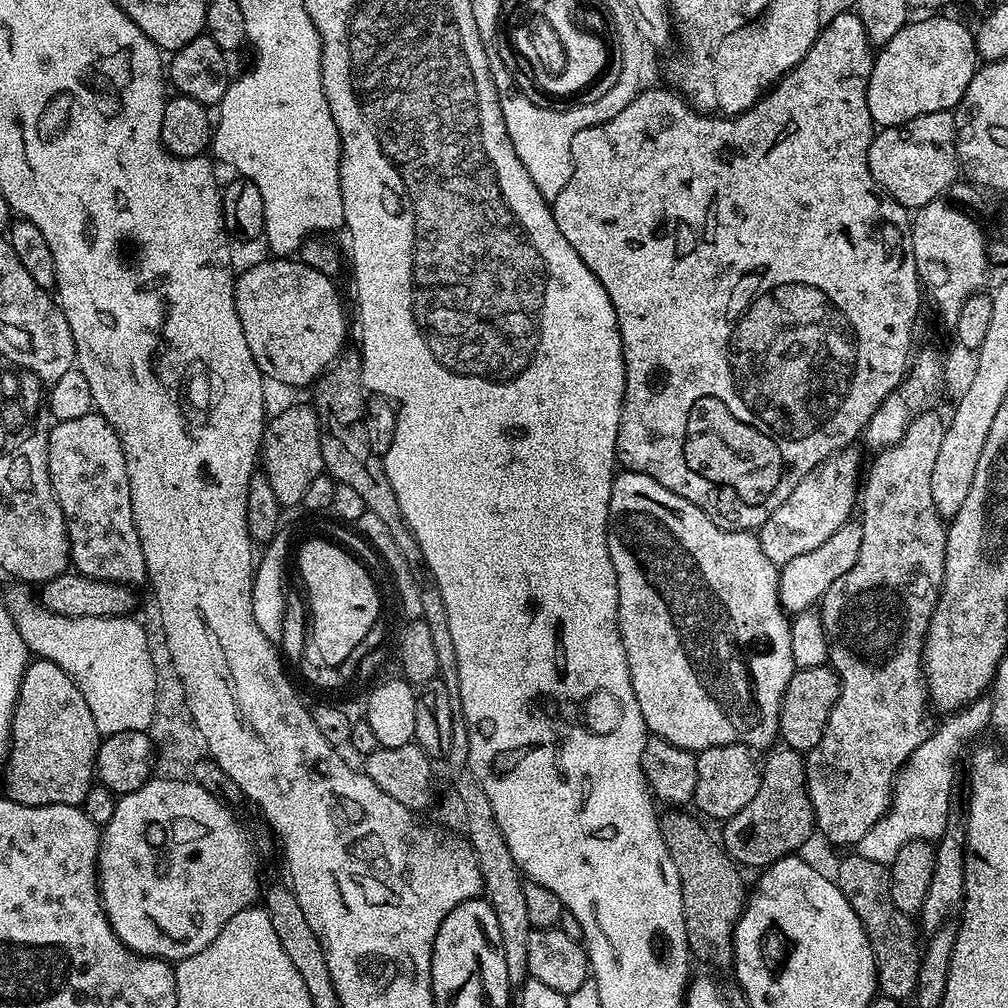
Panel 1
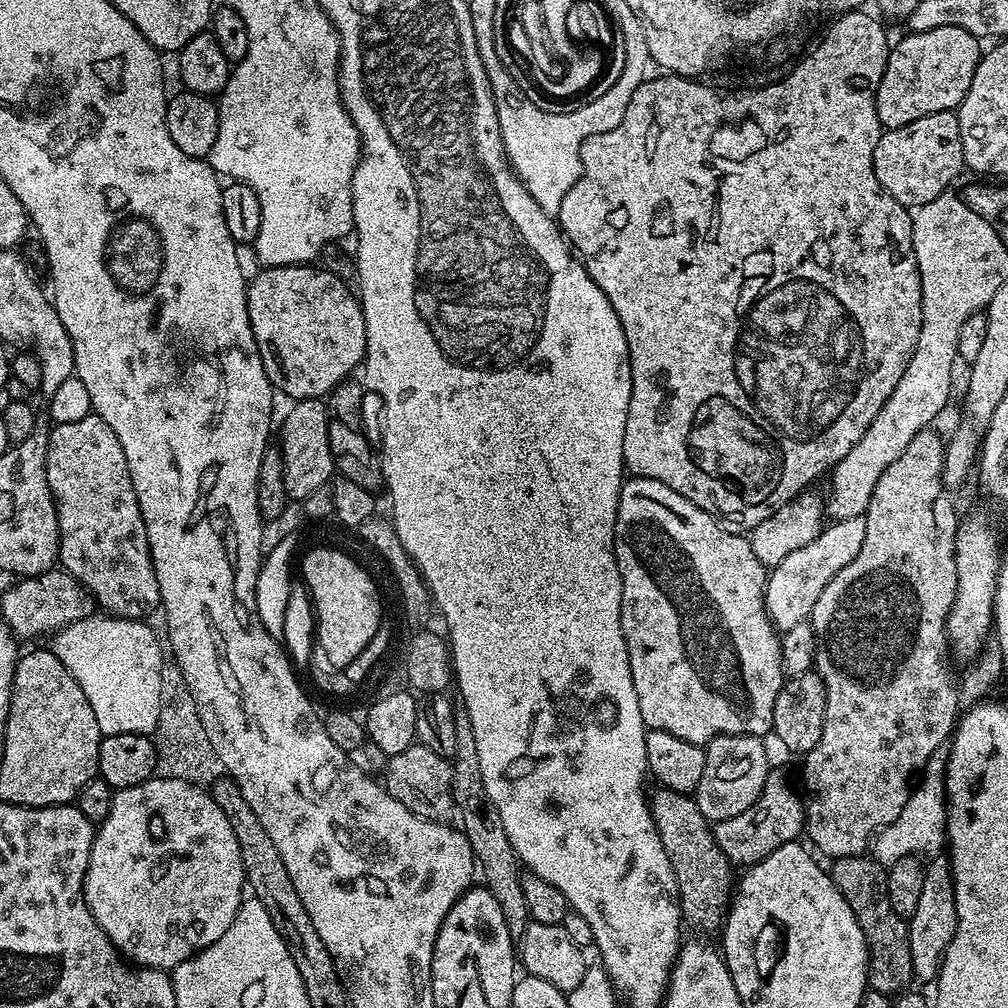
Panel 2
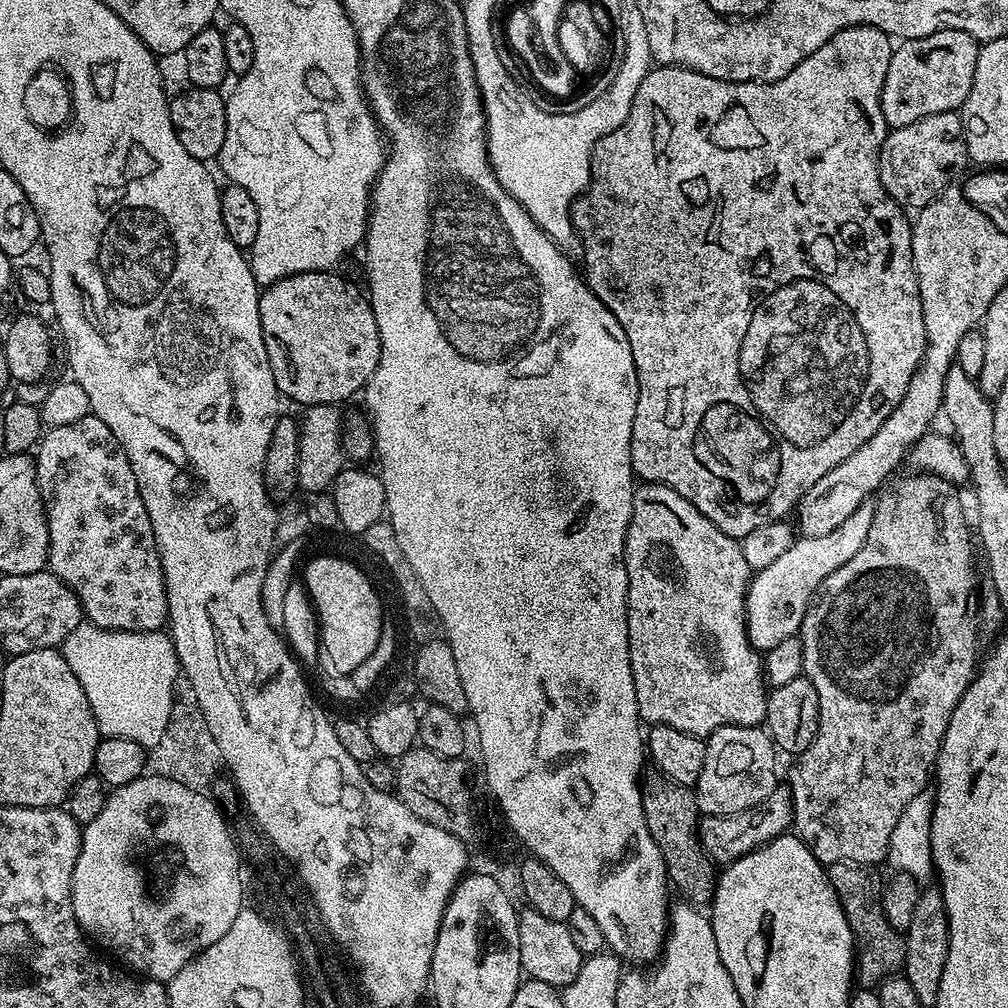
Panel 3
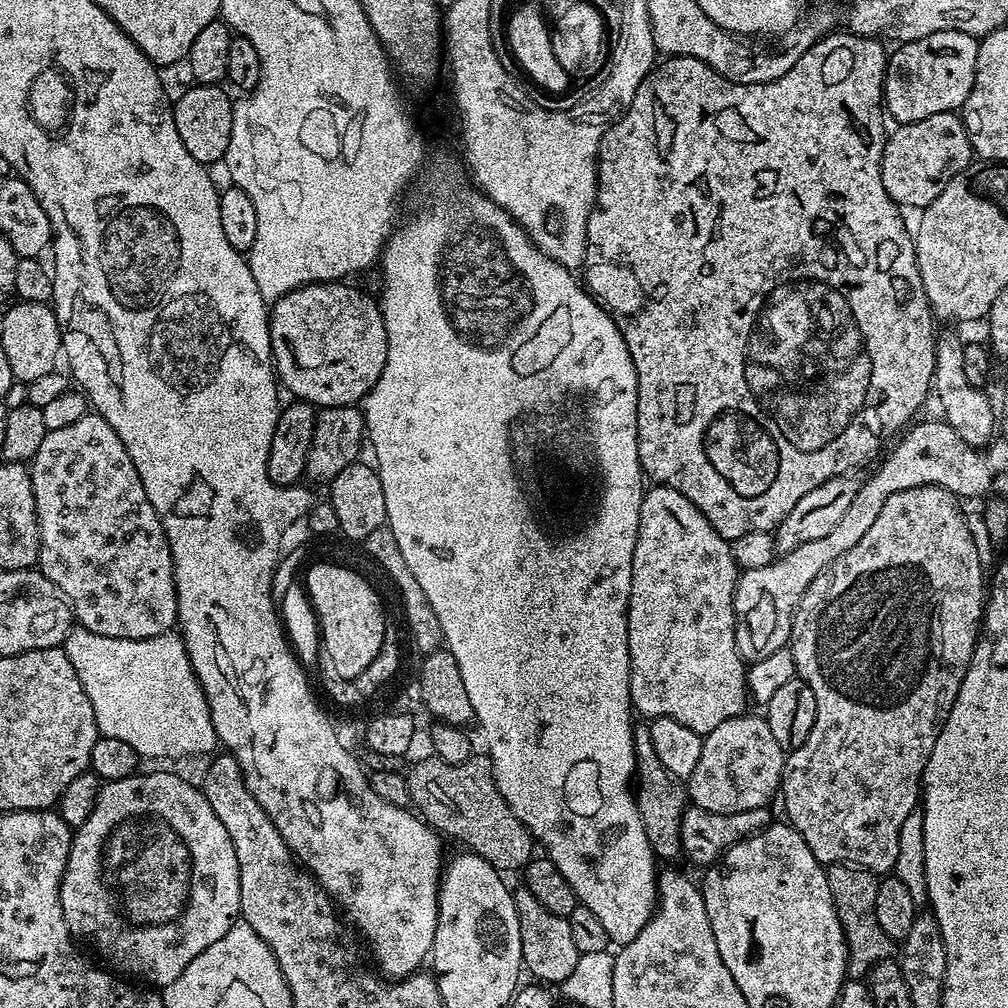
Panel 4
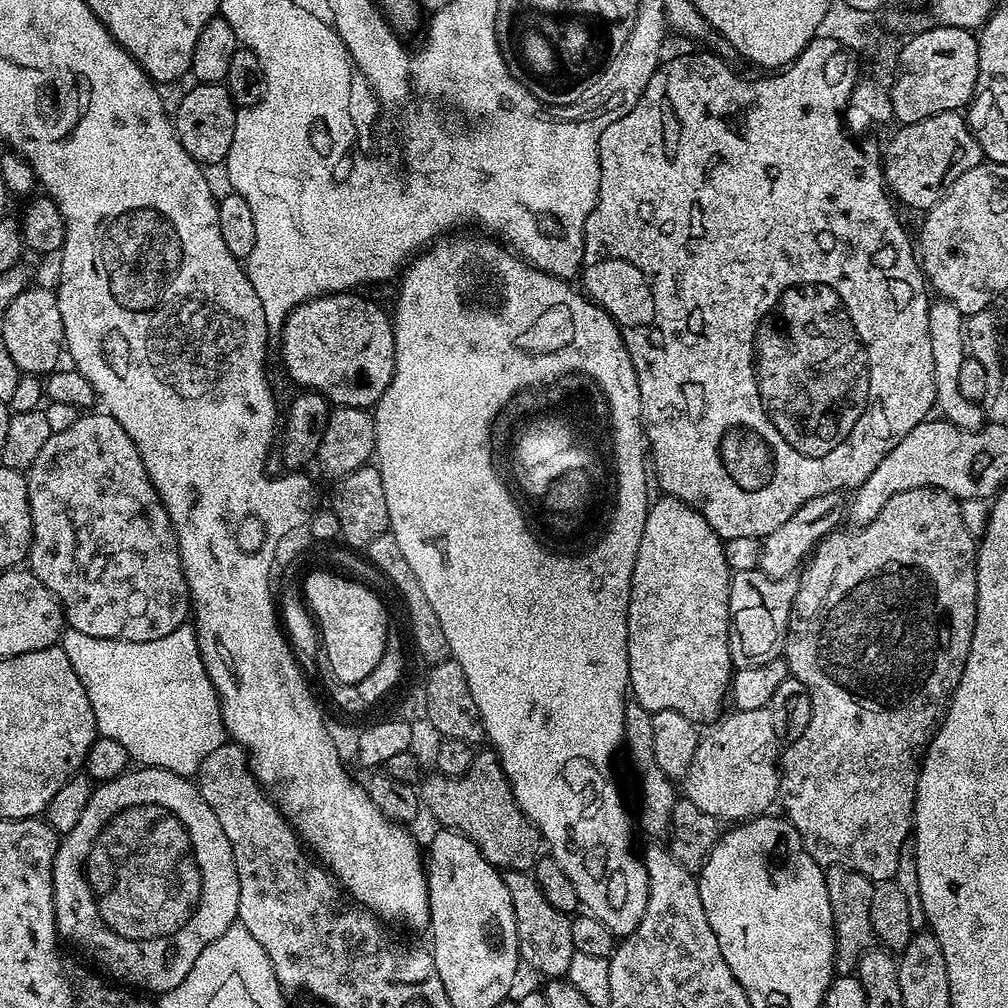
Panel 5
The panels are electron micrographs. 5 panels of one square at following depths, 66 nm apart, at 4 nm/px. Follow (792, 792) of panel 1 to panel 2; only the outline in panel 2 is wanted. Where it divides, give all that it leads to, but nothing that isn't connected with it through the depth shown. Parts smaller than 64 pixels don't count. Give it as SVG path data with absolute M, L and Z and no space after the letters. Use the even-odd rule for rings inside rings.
M776 770L769 771L766 786L758 802L754 802L750 810L742 810L742 814L734 818L715 821L712 833L722 854L726 854L729 864L733 866L757 864L759 860L766 858L766 854L778 850L778 846L786 846L801 839L806 804L801 793L797 792L792 789L791 782L782 773Z

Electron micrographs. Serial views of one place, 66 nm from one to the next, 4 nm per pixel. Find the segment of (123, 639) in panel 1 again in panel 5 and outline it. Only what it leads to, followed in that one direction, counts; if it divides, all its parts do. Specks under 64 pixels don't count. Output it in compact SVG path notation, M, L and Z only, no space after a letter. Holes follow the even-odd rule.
M65 627L62 647L66 658L70 658L70 666L74 666L74 674L78 674L86 690L86 698L90 698L97 733L126 746L129 757L137 765L165 768L188 776L199 770L206 754L226 743L220 699L200 657L195 627L179 628L174 634L166 634L166 638L154 638L154 642L99 640L90 638L90 634L82 634L82 630Z

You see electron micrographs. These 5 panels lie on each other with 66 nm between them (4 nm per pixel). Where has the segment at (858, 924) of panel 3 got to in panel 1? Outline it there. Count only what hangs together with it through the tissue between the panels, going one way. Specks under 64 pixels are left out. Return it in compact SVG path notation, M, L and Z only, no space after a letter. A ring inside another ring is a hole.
M849 854L837 866L836 872L834 871L834 879L846 902L850 902L854 914L858 914L858 922L862 922L864 933L872 947L879 995L901 1002L907 1001L907 996L908 999L915 997L922 940L916 937L918 928L913 917L894 906L889 865L870 862L870 858Z

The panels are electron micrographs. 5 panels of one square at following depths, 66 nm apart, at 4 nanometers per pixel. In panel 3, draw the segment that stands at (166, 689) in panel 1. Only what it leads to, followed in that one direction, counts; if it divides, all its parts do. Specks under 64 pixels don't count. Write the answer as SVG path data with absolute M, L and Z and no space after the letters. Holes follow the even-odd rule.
M191 711L184 714L175 713L169 720L162 738L148 752L144 773L147 776L168 777L182 782L190 790L205 793L211 789L213 781L221 775L224 763L218 744L204 724L199 711Z

